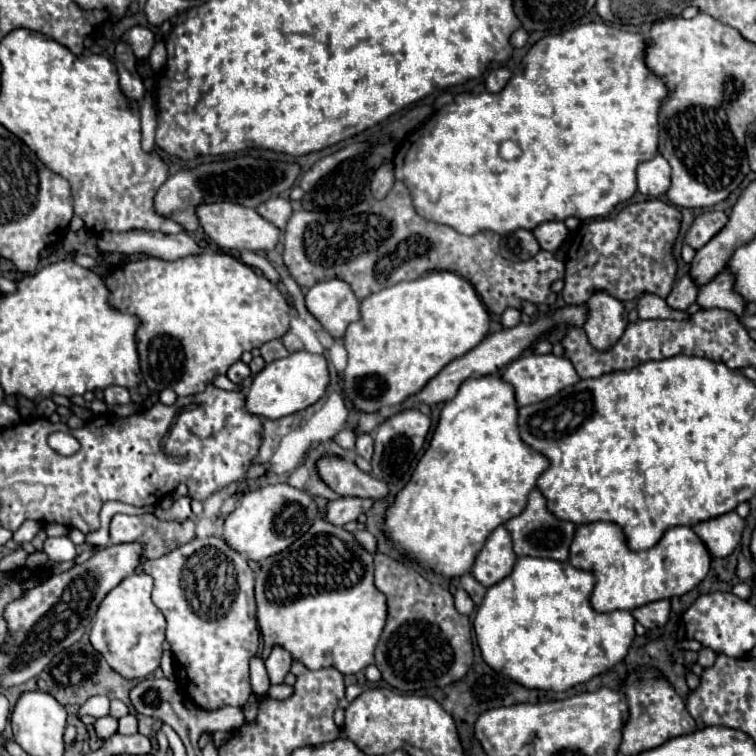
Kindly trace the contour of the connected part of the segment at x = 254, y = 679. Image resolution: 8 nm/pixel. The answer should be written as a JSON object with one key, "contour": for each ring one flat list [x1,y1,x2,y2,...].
{"contour":[[259,656,251,658,251,686,253,686,255,694,267,694,267,690,271,686,265,664,263,664,263,660]]}

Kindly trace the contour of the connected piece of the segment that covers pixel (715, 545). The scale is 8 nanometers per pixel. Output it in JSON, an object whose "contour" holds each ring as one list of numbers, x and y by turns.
{"contour":[[727,512,723,516,693,526,695,534,705,542,705,546,715,558,729,556,735,550,735,546,741,540,743,528,745,528,745,520,737,512]]}

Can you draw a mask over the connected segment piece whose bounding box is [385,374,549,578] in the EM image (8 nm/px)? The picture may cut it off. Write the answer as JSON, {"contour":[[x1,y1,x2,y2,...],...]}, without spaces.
{"contour":[[499,374,467,378,459,386,457,396,445,402,427,452,419,460,409,484,397,494,395,502,387,510,385,534,403,554,409,554,421,566,437,570,447,578,463,576,471,570,487,536,497,526,523,512,527,506,527,496,537,484,537,478,547,470,549,460,521,440,517,410,519,406,513,386,507,384]]}

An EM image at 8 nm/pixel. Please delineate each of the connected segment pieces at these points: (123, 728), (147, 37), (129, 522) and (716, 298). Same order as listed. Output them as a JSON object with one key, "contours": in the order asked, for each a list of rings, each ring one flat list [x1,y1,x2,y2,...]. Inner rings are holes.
{"contours":[[[127,714,123,718,119,718,119,732,121,734,135,734,137,730,137,716,135,714]],[[135,26,131,30,127,30,123,34,123,40,127,40,135,52,137,58,147,58,153,44,155,44,155,36,149,28,143,28,143,26]],[[115,514,109,526,111,544,123,542,141,542,145,546,145,558,161,558,179,544,185,544,193,538,195,522,163,522,153,514,129,516]],[[723,270,715,280,705,284,699,290,697,304,701,308,723,308,735,312,737,316,741,316,745,310,743,298,735,292,735,276,731,270]]]}

